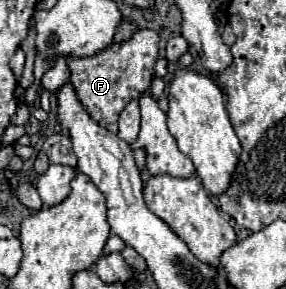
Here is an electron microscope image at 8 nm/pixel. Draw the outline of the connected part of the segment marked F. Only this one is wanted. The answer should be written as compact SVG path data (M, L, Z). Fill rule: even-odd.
M140 29L140 33L132 33L128 41L112 43L92 57L66 57L70 81L78 93L78 99L90 117L110 133L118 133L118 117L122 109L150 87L154 79L158 41L160 39L156 37L156 31Z

